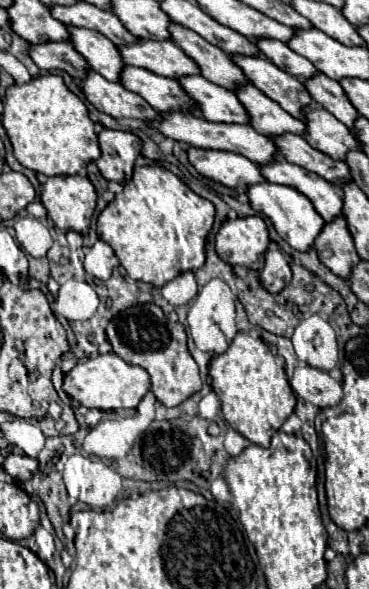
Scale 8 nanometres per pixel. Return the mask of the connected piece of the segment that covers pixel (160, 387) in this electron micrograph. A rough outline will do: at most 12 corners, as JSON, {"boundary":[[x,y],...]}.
{"boundary":[[158,305],[122,311],[106,335],[176,407],[202,389],[184,327]]}

